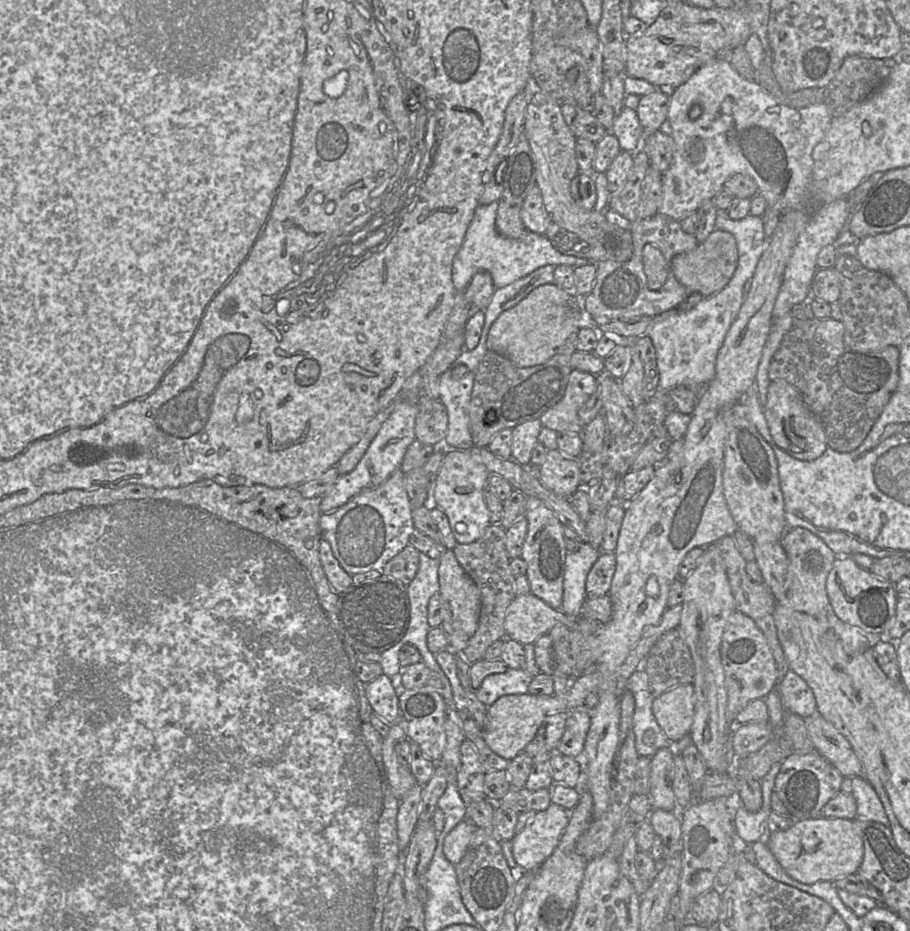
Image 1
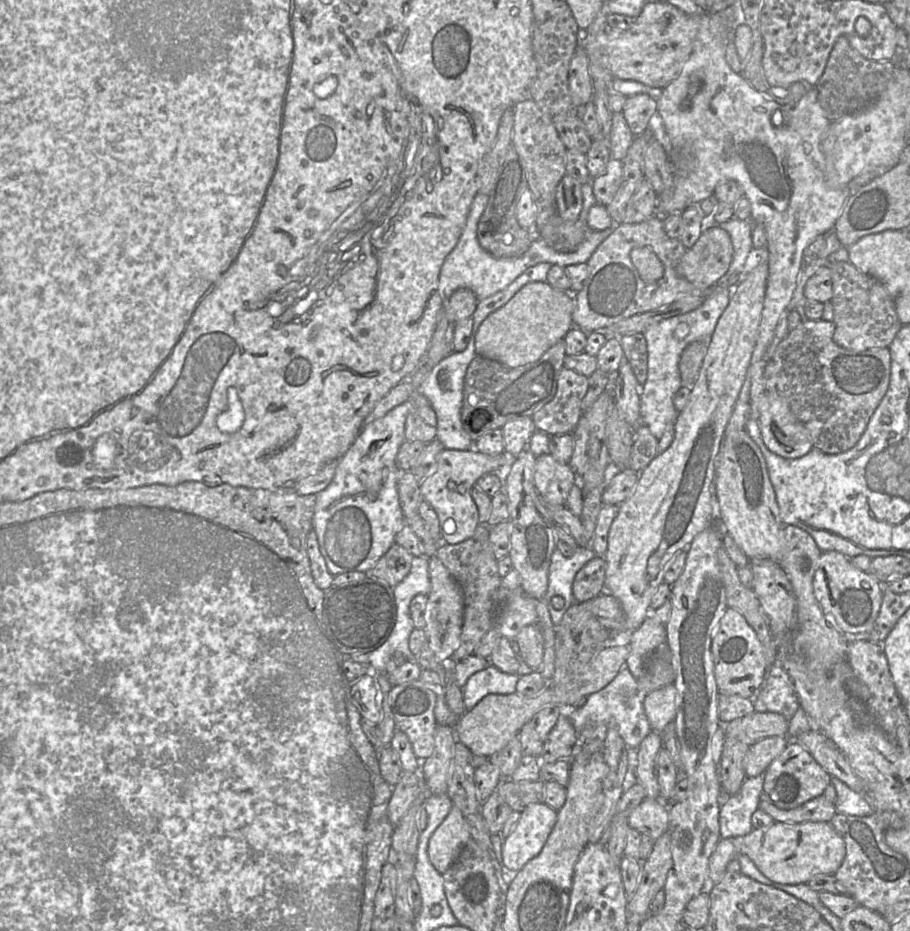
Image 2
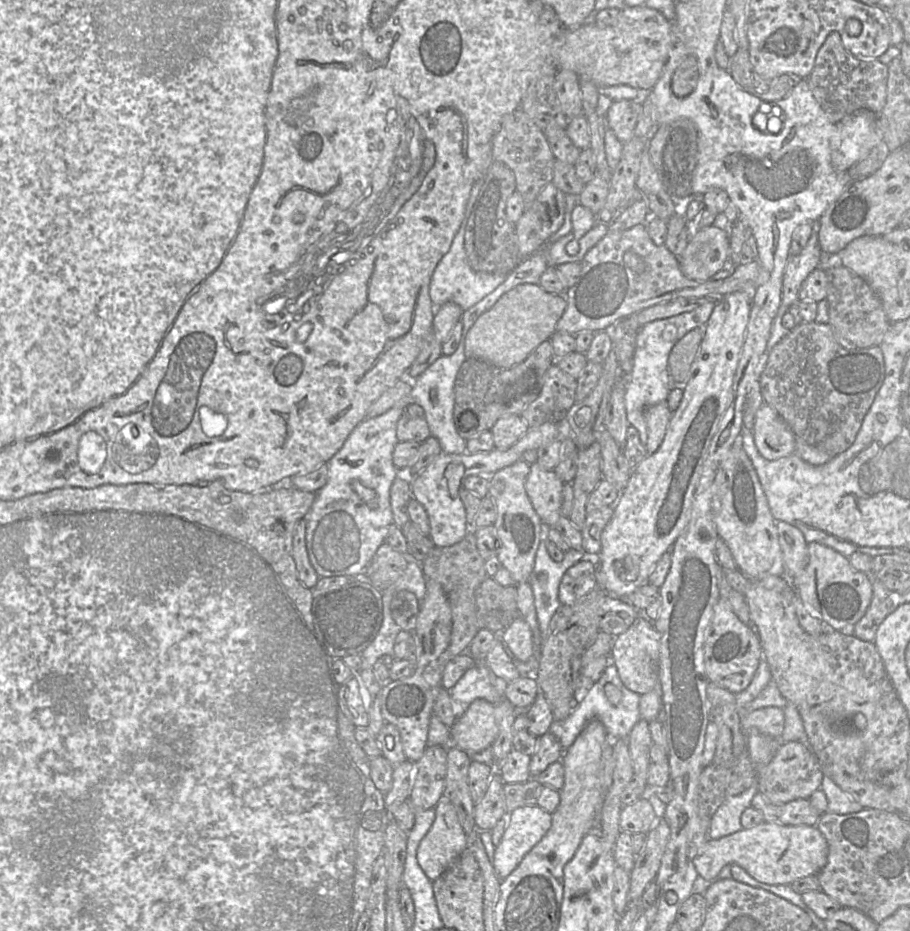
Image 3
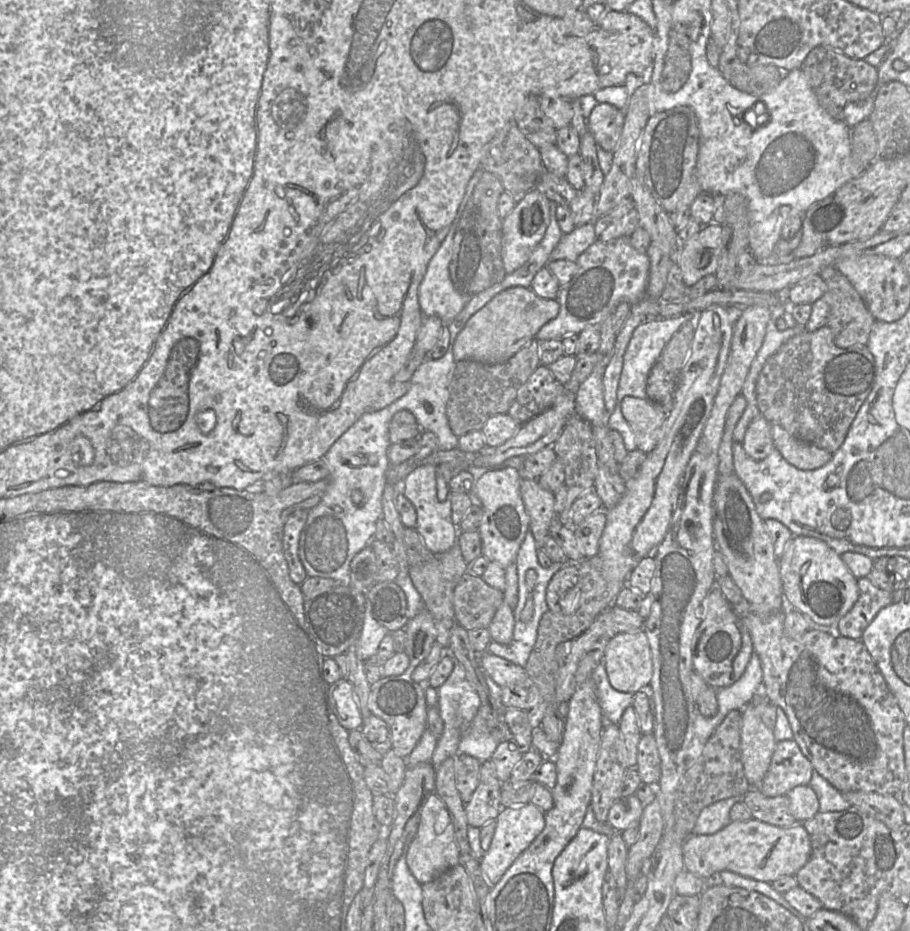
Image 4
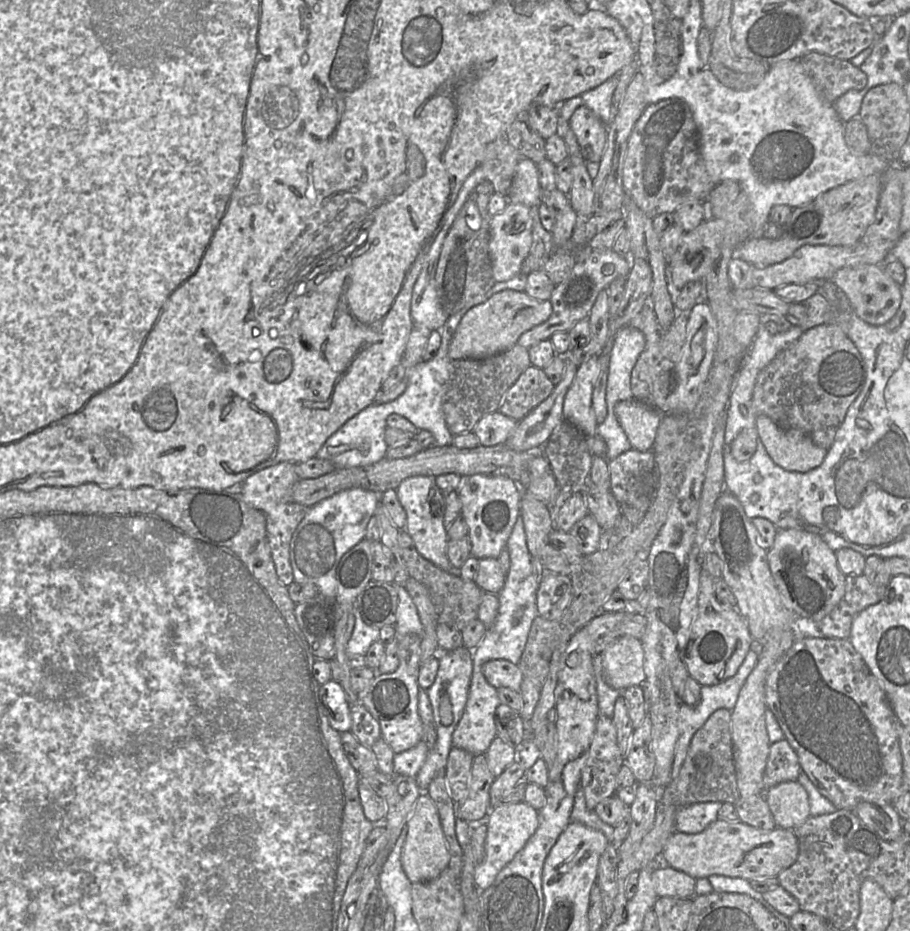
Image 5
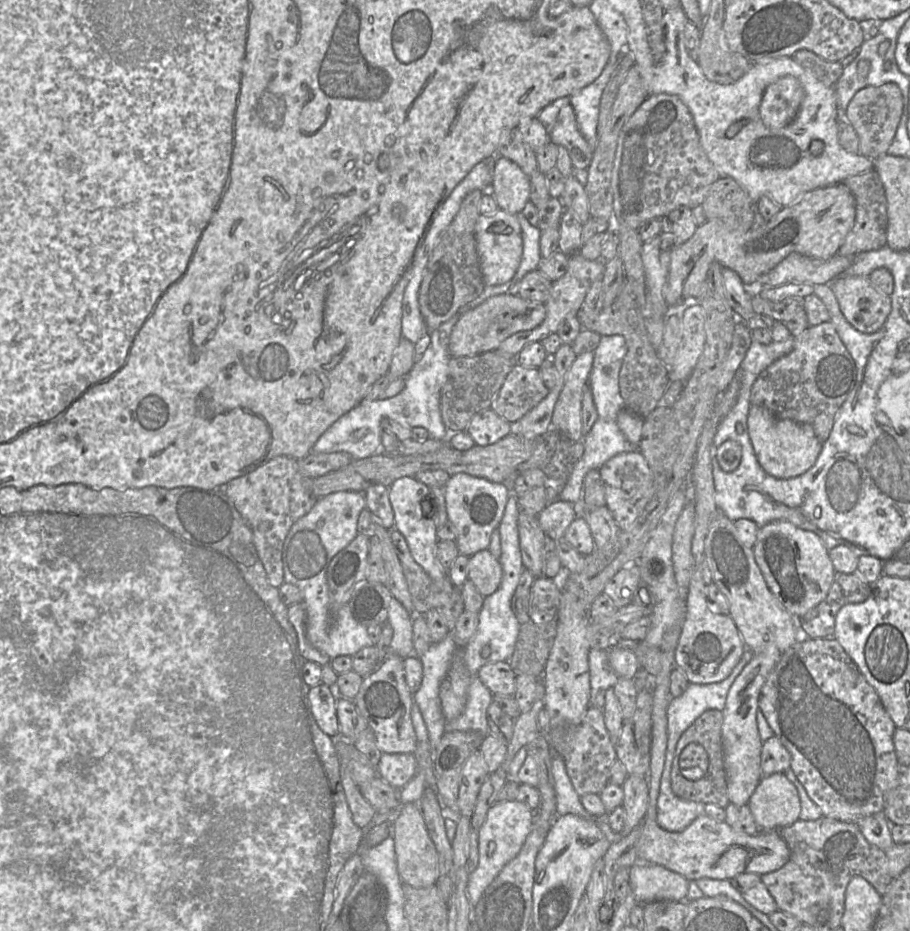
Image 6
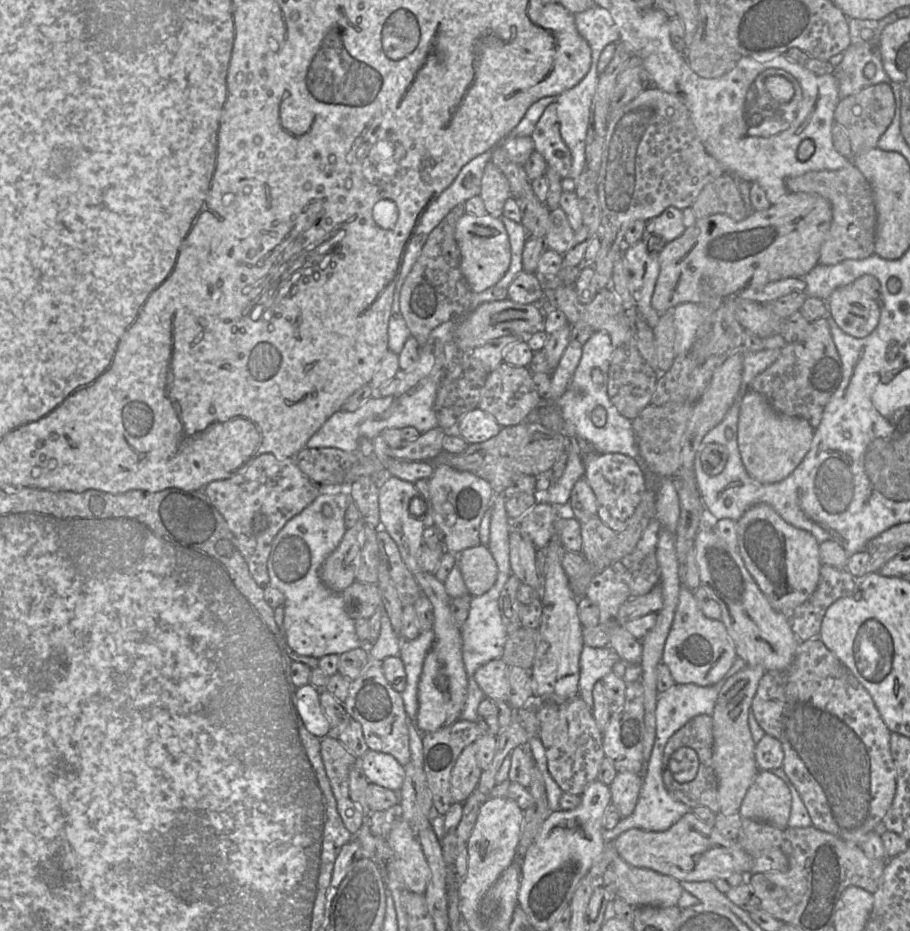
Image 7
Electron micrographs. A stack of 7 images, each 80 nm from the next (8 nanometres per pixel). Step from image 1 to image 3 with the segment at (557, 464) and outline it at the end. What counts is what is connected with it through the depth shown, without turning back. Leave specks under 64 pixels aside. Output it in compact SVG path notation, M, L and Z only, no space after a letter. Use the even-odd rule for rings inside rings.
M531 464L531 471L525 482L526 493L534 510L544 525L554 528L560 517L564 482L554 470L544 470L538 464Z

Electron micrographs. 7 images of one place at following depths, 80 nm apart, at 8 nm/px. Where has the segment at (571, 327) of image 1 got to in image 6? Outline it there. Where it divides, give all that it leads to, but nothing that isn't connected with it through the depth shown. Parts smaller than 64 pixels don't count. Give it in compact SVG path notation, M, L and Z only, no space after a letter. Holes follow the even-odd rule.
M507 293L493 296L460 317L451 332L448 352L454 358L496 351L508 337L536 328L544 322L546 316L545 303L527 301Z

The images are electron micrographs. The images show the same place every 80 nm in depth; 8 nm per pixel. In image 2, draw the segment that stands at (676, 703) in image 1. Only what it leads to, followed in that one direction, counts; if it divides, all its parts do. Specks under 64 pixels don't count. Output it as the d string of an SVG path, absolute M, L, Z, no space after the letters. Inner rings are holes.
M668 685L650 692L644 699L644 711L653 730L662 733L673 723L676 713L676 689Z

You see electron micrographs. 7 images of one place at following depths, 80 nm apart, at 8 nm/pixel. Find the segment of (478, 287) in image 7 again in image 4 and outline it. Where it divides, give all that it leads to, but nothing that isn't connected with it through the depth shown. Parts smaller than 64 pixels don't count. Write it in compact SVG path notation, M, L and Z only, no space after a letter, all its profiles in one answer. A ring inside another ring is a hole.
M533 189L503 218L502 259L506 274L520 268L531 256L536 246L542 241L552 219L555 218L557 206L560 205L556 205L547 198L541 190Z

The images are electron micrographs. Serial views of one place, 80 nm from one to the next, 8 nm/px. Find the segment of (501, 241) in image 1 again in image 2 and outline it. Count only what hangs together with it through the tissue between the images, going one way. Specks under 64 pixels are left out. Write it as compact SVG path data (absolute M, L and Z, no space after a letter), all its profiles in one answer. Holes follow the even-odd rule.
M478 193L471 203L470 212L467 218L462 235L443 262L439 274L438 291L445 299L449 298L459 289L472 290L477 298L483 300L511 284L528 268L539 263L549 263L567 267L587 263L597 247L610 235L611 229L600 230L582 242L574 252L559 252L546 243L541 237L535 238L528 249L518 257L496 258L481 247L477 238L478 221L483 214L488 202L488 196Z

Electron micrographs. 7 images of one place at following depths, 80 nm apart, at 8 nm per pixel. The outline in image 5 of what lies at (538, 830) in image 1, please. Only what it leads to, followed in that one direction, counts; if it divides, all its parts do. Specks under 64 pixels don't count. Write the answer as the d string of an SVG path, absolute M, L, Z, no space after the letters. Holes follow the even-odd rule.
M524 802L499 804L490 810L487 817L485 856L474 871L475 884L481 891L491 886L500 871L523 849L538 827L538 811Z

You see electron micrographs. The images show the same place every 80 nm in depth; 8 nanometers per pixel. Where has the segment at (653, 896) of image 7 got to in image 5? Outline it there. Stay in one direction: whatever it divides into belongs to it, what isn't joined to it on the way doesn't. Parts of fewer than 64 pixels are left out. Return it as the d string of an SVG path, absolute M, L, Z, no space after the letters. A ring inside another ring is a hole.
M671 867L656 869L652 873L652 880L659 898L667 896L693 898L696 896L696 879L680 870Z

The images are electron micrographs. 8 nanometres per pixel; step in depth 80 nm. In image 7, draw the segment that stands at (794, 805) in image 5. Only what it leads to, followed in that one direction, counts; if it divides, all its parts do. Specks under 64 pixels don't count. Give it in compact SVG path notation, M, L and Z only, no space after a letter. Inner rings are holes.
M759 771L738 810L742 818L787 827L792 797L786 783L769 771Z

